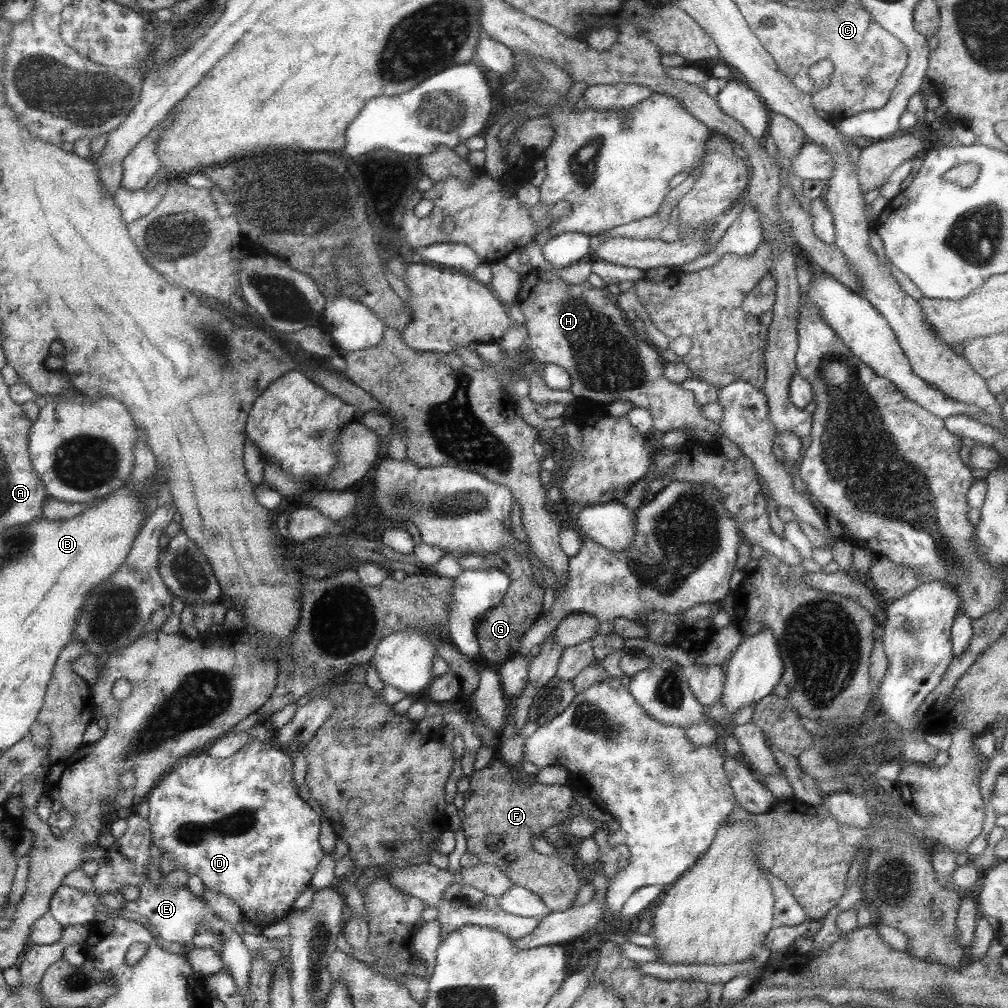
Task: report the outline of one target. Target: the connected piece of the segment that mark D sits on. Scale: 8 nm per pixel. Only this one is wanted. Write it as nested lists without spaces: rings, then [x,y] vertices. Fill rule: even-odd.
[[[248,740],[239,750],[230,752],[227,758],[211,758],[205,750],[191,753],[165,773],[159,782],[145,796],[148,806],[147,823],[150,829],[150,842],[159,852],[166,852],[173,860],[174,868],[182,868],[188,876],[197,876],[203,883],[204,890],[227,897],[237,903],[244,919],[259,928],[281,921],[291,909],[293,901],[307,886],[313,869],[324,855],[318,843],[320,821],[317,814],[297,795],[292,781],[293,755],[274,745],[273,742]]]

